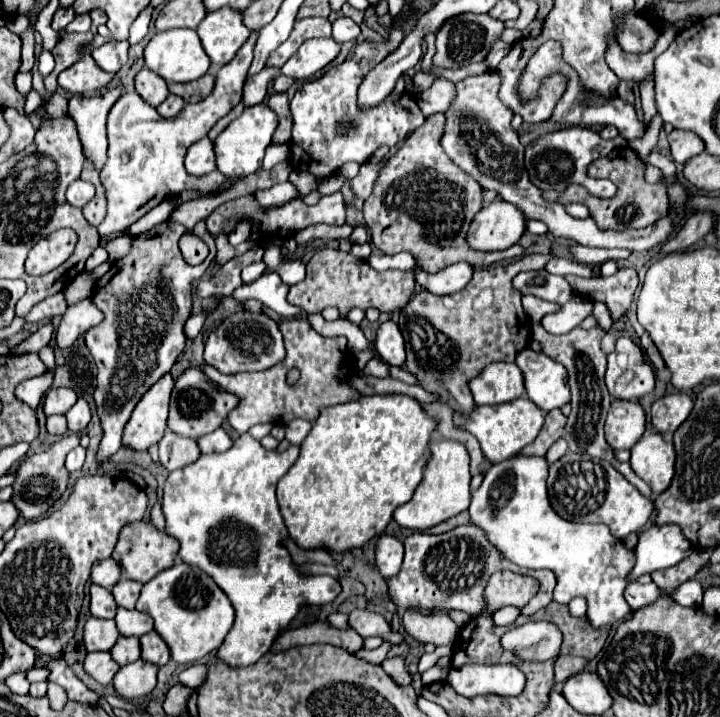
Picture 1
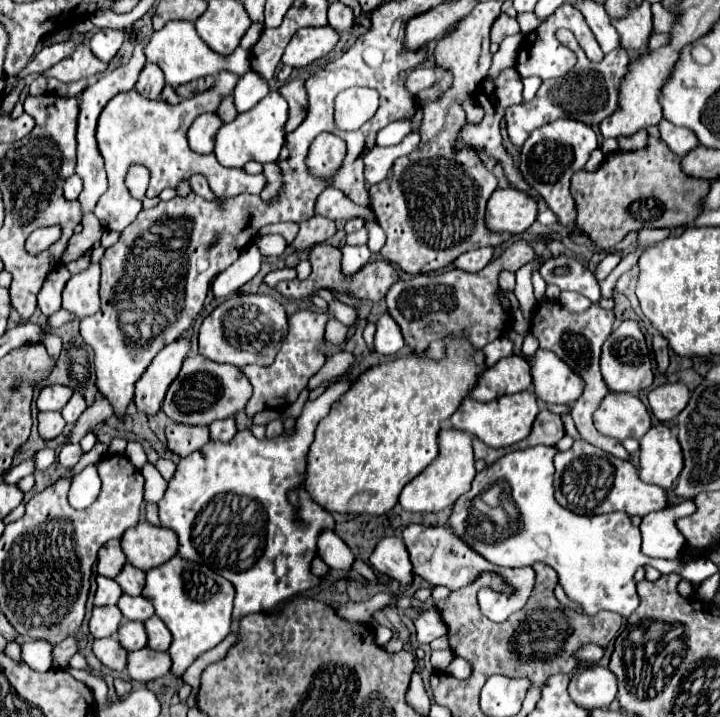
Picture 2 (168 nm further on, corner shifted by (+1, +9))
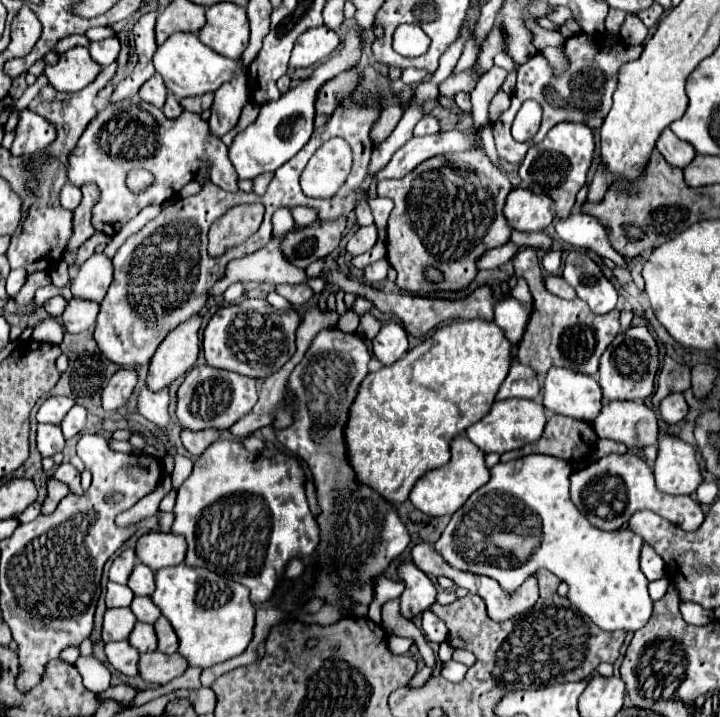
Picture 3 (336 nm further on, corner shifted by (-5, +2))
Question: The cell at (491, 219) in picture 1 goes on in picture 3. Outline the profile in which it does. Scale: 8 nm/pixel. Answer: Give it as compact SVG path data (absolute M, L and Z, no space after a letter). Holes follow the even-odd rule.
M514 188L504 204L504 216L510 228L520 232L540 232L552 220L552 202L528 188Z

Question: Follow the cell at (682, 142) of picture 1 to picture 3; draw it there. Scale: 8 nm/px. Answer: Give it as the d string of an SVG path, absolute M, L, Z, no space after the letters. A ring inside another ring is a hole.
M666 128L660 138L658 138L658 144L656 148L660 150L660 154L664 156L664 160L672 166L678 166L678 168L684 168L688 166L694 156L696 156L696 150L692 144L686 144L684 140L680 140L670 128Z

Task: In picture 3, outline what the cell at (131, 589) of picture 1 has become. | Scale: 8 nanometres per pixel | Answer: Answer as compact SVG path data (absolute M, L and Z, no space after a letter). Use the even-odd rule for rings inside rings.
M138 562L134 566L130 578L128 578L128 586L136 596L152 596L152 592L154 592L154 572L146 564Z

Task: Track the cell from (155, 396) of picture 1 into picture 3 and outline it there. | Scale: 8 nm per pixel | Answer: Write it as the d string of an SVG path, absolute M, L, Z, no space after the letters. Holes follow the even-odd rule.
M194 316L190 322L184 322L184 326L178 326L178 330L172 330L164 338L162 346L158 346L146 378L146 384L152 392L164 390L196 364L200 352L198 330L200 316Z

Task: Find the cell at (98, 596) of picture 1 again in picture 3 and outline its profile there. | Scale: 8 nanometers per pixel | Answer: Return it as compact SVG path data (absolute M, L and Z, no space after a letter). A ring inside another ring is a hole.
M108 582L108 594L106 594L106 608L120 608L120 606L130 606L134 594L128 586Z

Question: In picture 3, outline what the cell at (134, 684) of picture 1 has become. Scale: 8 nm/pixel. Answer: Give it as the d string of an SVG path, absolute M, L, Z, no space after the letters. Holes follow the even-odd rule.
M156 650L156 652L148 652L148 654L140 656L138 674L142 676L142 680L146 680L150 684L164 686L172 678L184 674L186 668L188 668L188 664L178 652L172 656L166 656L166 654L160 654Z

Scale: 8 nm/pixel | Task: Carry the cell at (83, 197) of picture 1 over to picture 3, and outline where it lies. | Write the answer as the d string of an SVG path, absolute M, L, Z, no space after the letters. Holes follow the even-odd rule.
M66 182L64 188L62 188L62 194L60 194L60 202L62 202L62 206L68 208L68 210L74 210L74 208L80 204L80 200L82 200L82 192L80 192L80 188L74 186L74 184L70 184L70 182Z

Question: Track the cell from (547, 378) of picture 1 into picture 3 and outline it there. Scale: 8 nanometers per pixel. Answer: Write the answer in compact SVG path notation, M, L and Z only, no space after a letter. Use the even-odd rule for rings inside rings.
M550 368L544 382L544 406L556 414L592 422L600 412L602 388L596 378L568 368Z

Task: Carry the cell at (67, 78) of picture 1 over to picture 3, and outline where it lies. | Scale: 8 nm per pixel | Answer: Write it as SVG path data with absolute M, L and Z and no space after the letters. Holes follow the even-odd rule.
M72 48L64 52L58 64L46 68L48 82L58 92L78 92L96 80L102 66L92 60L88 48Z

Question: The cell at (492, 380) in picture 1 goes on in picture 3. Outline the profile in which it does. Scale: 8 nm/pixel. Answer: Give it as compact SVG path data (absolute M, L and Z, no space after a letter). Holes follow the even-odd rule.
M514 362L496 394L496 400L536 398L538 394L540 394L540 384L536 380L536 372L530 370L530 366L522 366L520 362Z

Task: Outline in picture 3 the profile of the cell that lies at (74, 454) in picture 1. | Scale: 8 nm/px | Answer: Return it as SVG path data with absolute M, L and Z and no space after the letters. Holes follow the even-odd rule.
M64 462L56 468L54 476L62 482L66 482L68 486L72 486L72 490L80 490L80 472L70 464L70 462Z

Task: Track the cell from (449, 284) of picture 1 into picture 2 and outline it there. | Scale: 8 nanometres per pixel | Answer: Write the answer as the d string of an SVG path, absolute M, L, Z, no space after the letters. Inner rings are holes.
M480 247L480 249L474 249L474 251L468 251L464 255L460 255L456 261L454 261L454 267L456 269L462 269L462 271L480 271L484 269L492 257L494 257L496 249L494 247Z

